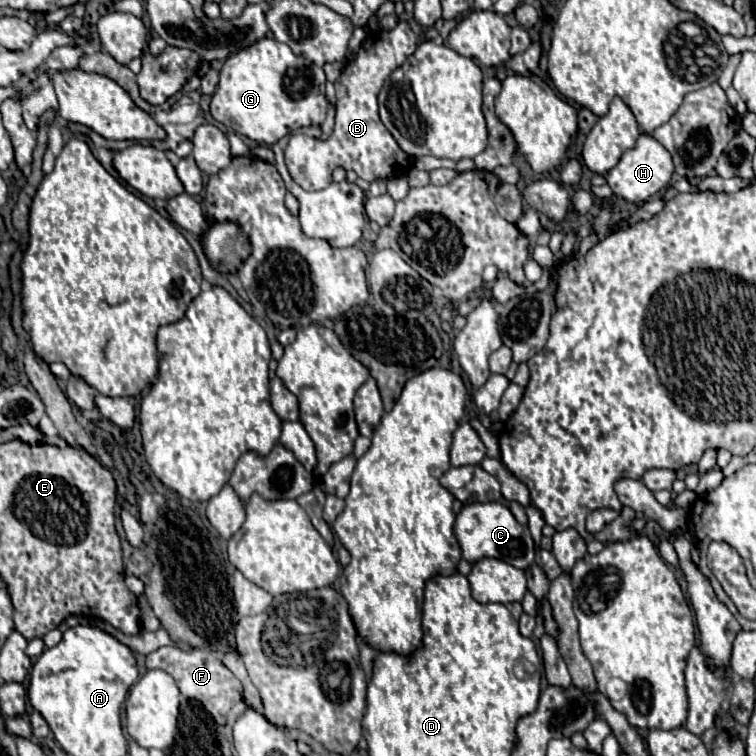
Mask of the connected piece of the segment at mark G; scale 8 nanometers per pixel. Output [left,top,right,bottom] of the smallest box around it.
[210,37,328,145]

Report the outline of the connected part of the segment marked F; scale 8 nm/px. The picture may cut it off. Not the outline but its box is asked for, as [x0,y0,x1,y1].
[146,645,242,725]

